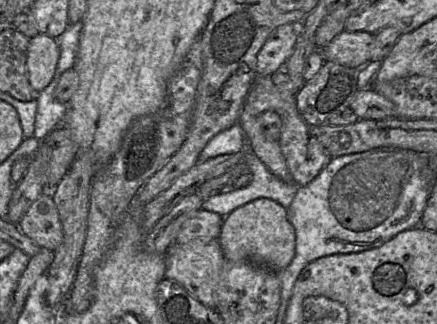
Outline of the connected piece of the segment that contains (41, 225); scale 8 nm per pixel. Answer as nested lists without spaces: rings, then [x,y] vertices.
[[[52,191],[42,194],[18,223],[19,229],[41,248],[56,251],[63,243],[64,231]]]

